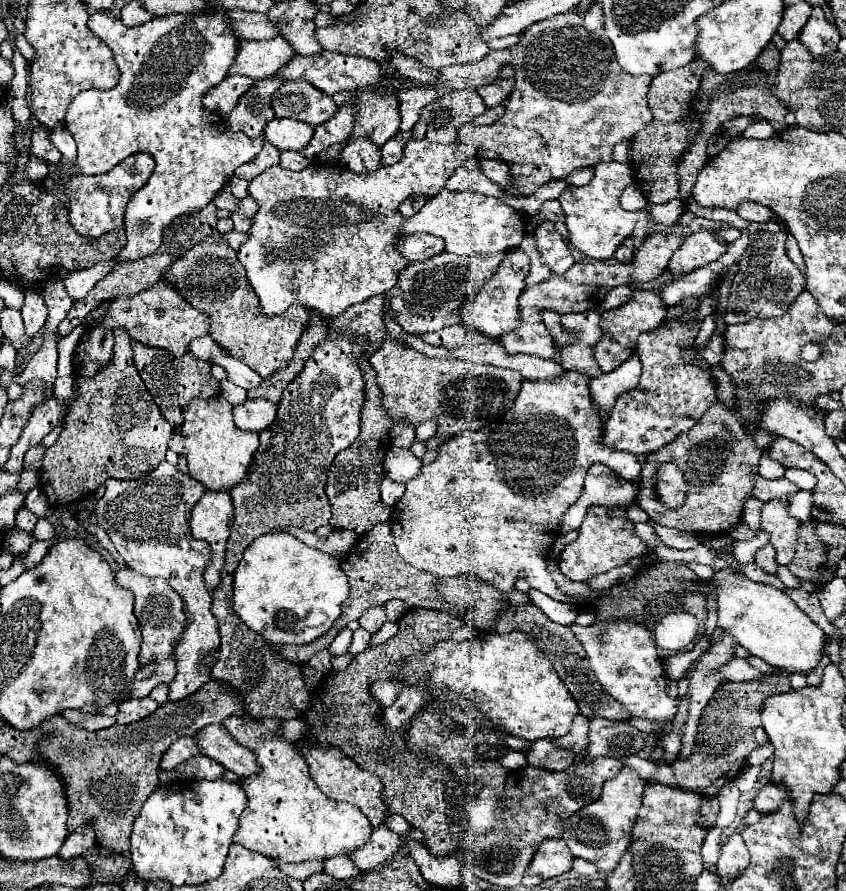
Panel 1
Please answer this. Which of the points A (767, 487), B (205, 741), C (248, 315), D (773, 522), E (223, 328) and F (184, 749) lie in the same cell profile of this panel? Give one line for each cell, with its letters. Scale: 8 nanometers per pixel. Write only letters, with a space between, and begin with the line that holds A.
A
B
C E
D
F

